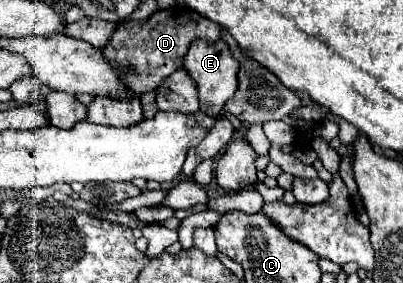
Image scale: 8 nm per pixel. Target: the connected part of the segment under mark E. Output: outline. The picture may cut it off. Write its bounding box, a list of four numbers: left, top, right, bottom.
[184,39,238,117]

